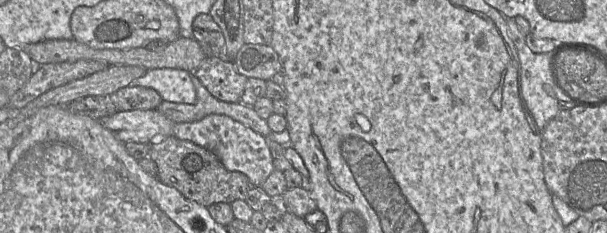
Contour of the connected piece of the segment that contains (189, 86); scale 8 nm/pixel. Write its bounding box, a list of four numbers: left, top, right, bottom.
[129,69,197,104]

